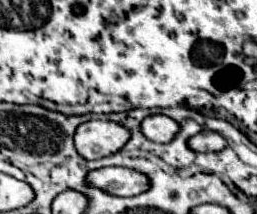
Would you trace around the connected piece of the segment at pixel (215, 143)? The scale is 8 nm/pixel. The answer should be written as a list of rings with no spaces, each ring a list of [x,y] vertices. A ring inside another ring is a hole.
[[[202,130],[200,134],[192,136],[188,140],[188,146],[196,152],[218,152],[226,148],[226,138],[222,134],[216,134],[214,130]]]

